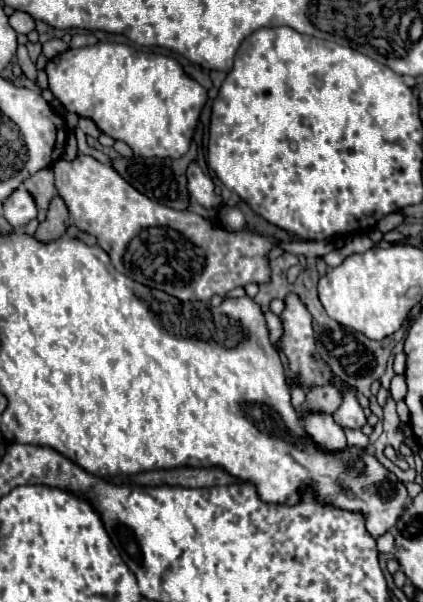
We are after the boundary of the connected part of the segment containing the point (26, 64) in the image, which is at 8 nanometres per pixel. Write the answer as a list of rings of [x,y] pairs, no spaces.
[[[18,45],[16,57],[24,75],[31,81],[34,81],[37,76],[37,68],[35,63],[29,59],[25,45]]]

